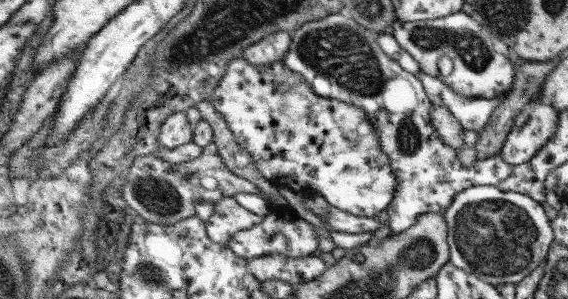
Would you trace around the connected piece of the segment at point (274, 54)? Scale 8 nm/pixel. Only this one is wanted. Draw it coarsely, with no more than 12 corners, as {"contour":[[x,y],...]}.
{"contour":[[289,31],[268,34],[244,50],[254,65],[283,60],[292,43]]}

